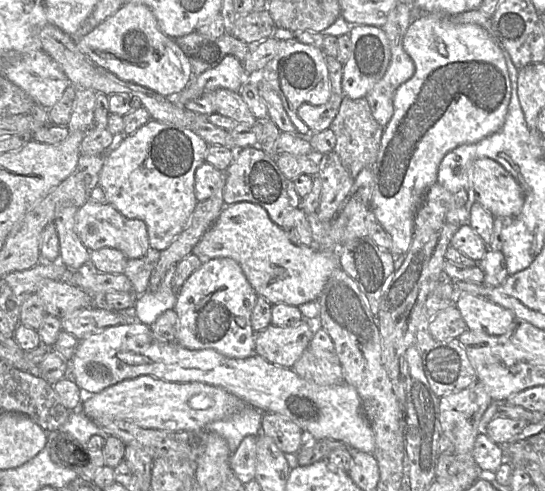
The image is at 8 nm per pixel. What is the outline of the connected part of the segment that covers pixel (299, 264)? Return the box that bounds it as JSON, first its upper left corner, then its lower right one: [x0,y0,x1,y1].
[192,202,338,307]

